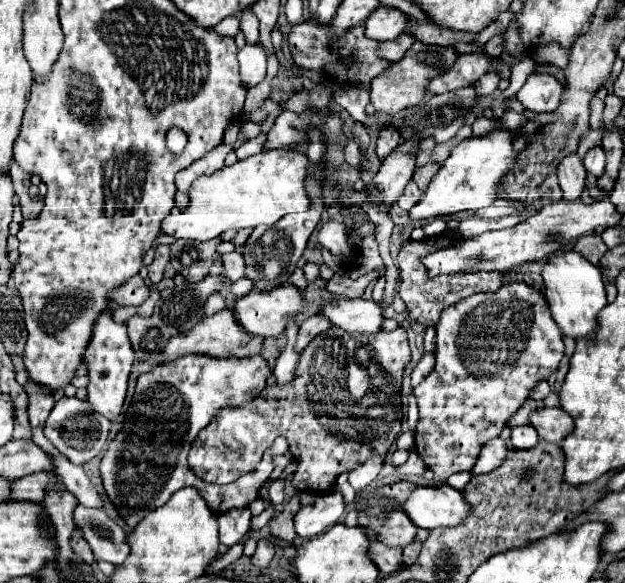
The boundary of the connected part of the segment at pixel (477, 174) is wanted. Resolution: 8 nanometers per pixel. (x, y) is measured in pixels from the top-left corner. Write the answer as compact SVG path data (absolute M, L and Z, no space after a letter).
M507 129L493 131L485 137L471 137L471 139L461 141L451 151L451 155L441 165L441 169L435 173L421 201L411 207L409 217L413 221L419 221L419 219L429 219L429 217L455 215L461 211L479 211L483 207L489 207L497 199L499 183L505 175L505 169L499 167L501 141L511 141L511 133Z

